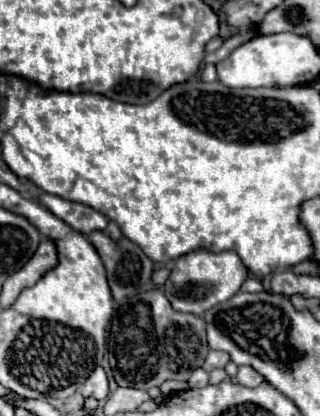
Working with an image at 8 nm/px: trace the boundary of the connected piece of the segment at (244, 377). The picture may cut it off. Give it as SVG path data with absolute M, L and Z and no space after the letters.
M239 366L237 382L247 386L247 388L255 388L255 386L259 386L263 382L263 376L259 372L255 372L251 366Z

